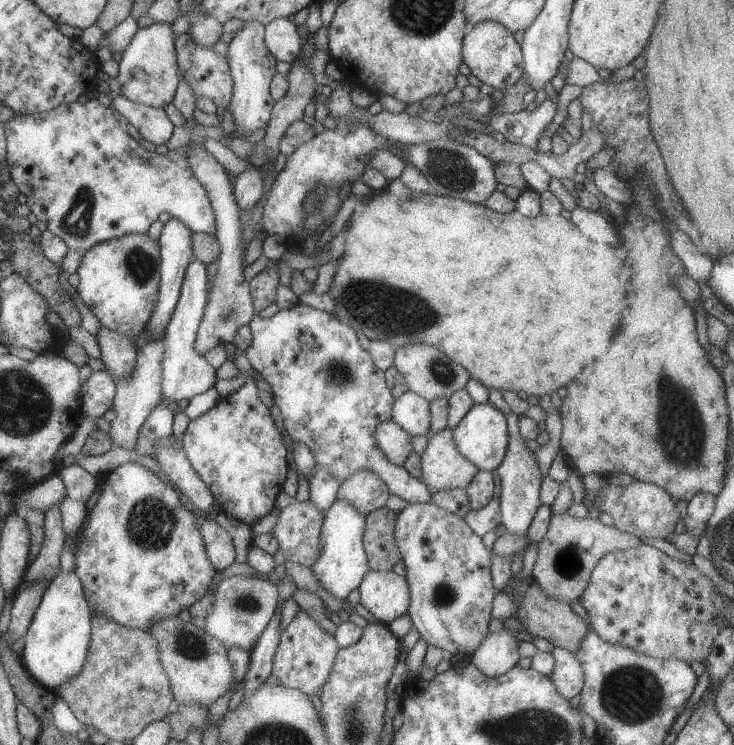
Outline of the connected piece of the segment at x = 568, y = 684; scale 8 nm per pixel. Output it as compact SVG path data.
M553 647L550 652L554 658L554 667L551 671L551 682L561 698L569 700L580 694L584 676L579 660L574 653L561 647Z

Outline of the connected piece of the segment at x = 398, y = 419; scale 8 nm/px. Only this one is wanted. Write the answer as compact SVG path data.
M409 390L394 398L391 421L403 428L410 436L426 436L429 432L431 415L427 400Z

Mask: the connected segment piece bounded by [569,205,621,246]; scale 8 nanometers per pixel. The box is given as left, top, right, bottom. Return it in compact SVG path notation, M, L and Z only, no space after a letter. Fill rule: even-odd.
M575 206L571 211L569 220L593 242L605 242L609 246L619 246L617 230L598 210L591 211L581 206Z

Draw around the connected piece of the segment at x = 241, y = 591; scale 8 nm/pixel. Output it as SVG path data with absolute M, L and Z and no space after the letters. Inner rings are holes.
M226 574L216 586L213 601L204 616L203 630L215 640L219 640L226 649L241 648L250 652L266 624L271 620L277 598L277 586L265 577Z

